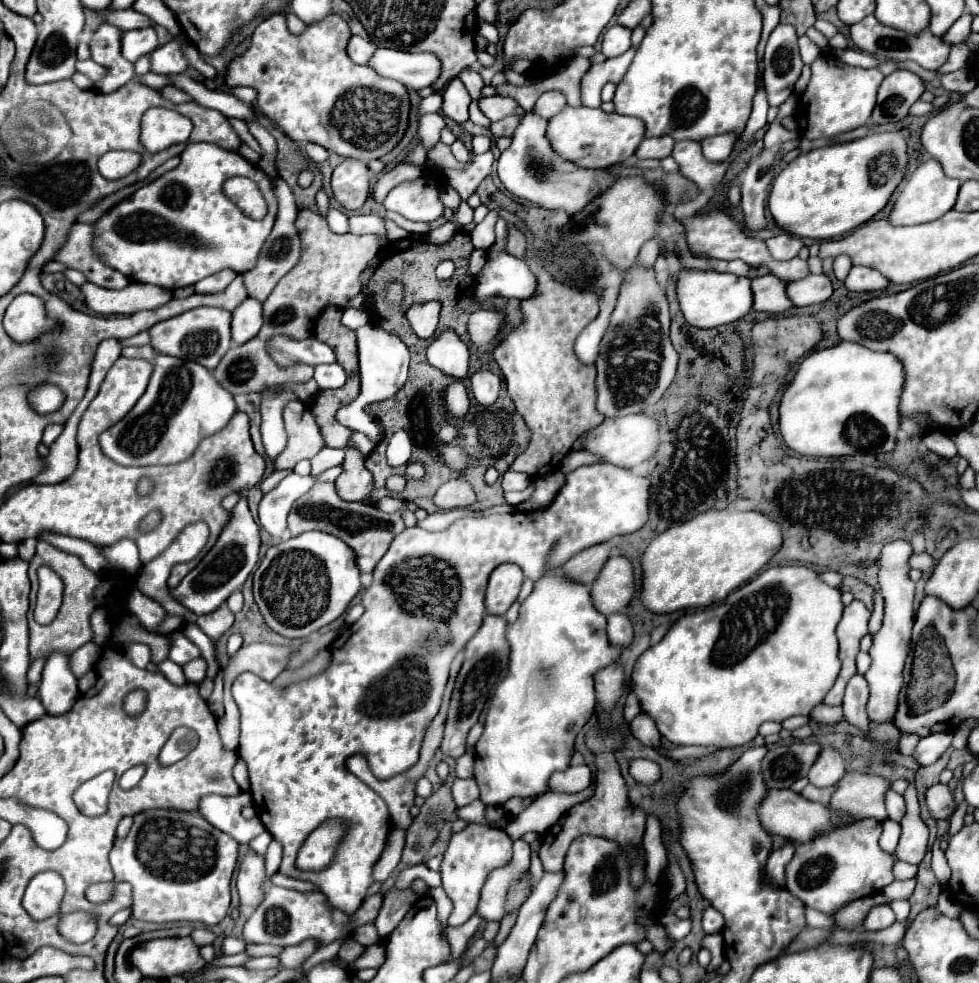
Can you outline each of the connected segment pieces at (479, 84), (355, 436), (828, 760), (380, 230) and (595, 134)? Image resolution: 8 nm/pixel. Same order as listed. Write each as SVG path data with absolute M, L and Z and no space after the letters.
M466 68L466 70L462 70L462 74L460 74L458 78L464 82L464 86L468 88L468 92L470 92L470 96L472 96L472 100L474 100L474 102L478 102L478 100L482 100L482 98L484 98L484 96L482 96L484 82L482 82L482 78L480 78L480 74L478 74L478 72L474 72L474 70Z
M352 432L348 444L350 444L350 448L356 448L356 450L364 456L368 456L370 452L374 450L374 446L376 446L376 444L372 444L372 440L370 440L366 434L362 434L362 432Z
M824 746L820 750L820 758L812 764L812 770L808 772L808 780L814 786L832 786L844 776L844 760L840 752L832 746Z
M356 214L356 216L348 218L348 224L350 224L352 234L380 234L380 236L386 234L384 220L378 218L376 214L370 214L370 216Z
M564 106L562 112L548 120L548 140L552 142L552 150L560 154L568 162L576 162L576 166L584 168L608 168L618 162L626 162L638 148L644 138L644 122L630 116L620 116L616 112L606 114L600 108L584 108L584 106Z

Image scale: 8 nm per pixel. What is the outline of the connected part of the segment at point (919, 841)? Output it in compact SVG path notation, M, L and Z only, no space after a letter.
M914 782L908 784L904 792L906 803L906 816L902 818L902 836L898 842L898 848L894 856L902 862L910 864L920 864L924 854L926 854L926 844L928 844L928 826L920 820L920 804L916 786Z

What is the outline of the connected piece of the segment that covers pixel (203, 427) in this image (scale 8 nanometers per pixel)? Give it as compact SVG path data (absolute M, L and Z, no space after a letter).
M156 356L154 360L154 372L150 376L150 384L142 398L136 402L136 406L130 410L130 414L116 422L112 428L108 428L100 436L102 452L122 466L152 466L152 464L178 464L192 456L196 446L202 438L208 434L216 434L222 430L232 414L236 412L236 402L228 390L224 390L216 378L212 378L210 370L204 370L204 366L172 356Z

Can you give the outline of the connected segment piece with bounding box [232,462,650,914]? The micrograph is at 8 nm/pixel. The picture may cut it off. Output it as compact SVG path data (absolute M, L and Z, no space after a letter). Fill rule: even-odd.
M598 462L598 464L592 464L592 466L580 466L576 470L572 470L570 474L566 474L566 480L562 484L562 488L558 490L556 498L552 500L550 506L542 508L542 510L534 510L534 512L510 512L510 514L492 514L492 516L470 516L470 518L460 518L456 520L450 528L442 530L442 532L428 532L428 530L422 530L418 526L414 528L406 528L402 534L398 534L390 546L390 550L384 554L384 558L378 562L378 566L374 568L374 582L372 586L364 592L362 596L362 604L364 604L364 614L360 616L358 622L354 622L348 630L344 630L340 634L340 638L332 644L332 662L328 666L326 672L306 680L306 682L300 682L300 684L294 684L294 686L288 686L288 688L274 688L272 684L264 682L262 678L254 676L254 674L240 674L232 686L232 694L234 694L234 700L240 708L240 714L242 714L242 734L240 734L240 750L238 754L244 758L244 762L248 764L248 772L250 772L250 784L252 784L252 800L254 800L254 808L260 816L260 820L264 822L264 826L268 828L268 832L282 842L284 846L284 856L282 856L282 864L280 864L280 872L290 876L290 878L298 878L298 880L308 880L308 882L314 882L316 886L320 886L320 890L328 896L328 902L334 908L342 910L344 914L354 914L360 904L362 904L362 898L368 890L368 886L372 884L372 866L376 864L376 860L380 858L382 854L382 848L384 848L384 842L386 842L386 834L392 826L392 820L390 820L390 814L388 814L388 808L384 804L384 800L372 792L364 782L360 782L356 776L348 774L344 762L348 756L352 754L362 754L366 760L370 760L370 770L376 778L380 780L388 780L388 778L394 778L396 774L400 772L406 772L410 770L416 762L418 762L418 756L420 756L420 744L422 744L422 736L424 736L424 730L428 726L428 722L436 716L438 708L440 708L440 702L442 702L442 692L444 692L444 686L448 682L448 670L450 670L450 662L454 660L454 656L466 646L466 642L478 632L478 628L482 626L482 620L487 615L485 607L485 592L486 584L488 584L488 576L492 574L492 570L504 562L512 562L512 564L518 564L522 570L524 570L524 576L530 578L530 580L536 580L540 576L546 574L546 570L558 570L564 562L568 562L568 558L572 558L572 554L578 554L580 550L586 550L588 546L594 546L594 544L600 544L600 542L606 542L610 538L616 538L616 536L622 536L622 534L630 534L630 532L636 532L638 528L642 528L648 520L648 488L650 488L650 480L644 478L644 476L634 476L630 474L626 468L618 468L618 466L610 466L608 462ZM326 820L342 820L344 826L346 826L346 832L344 836L340 838L338 842L338 848L336 848L336 854L334 854L334 860L320 872L306 872L306 870L296 870L296 854L302 846L302 842L306 842L306 838Z

